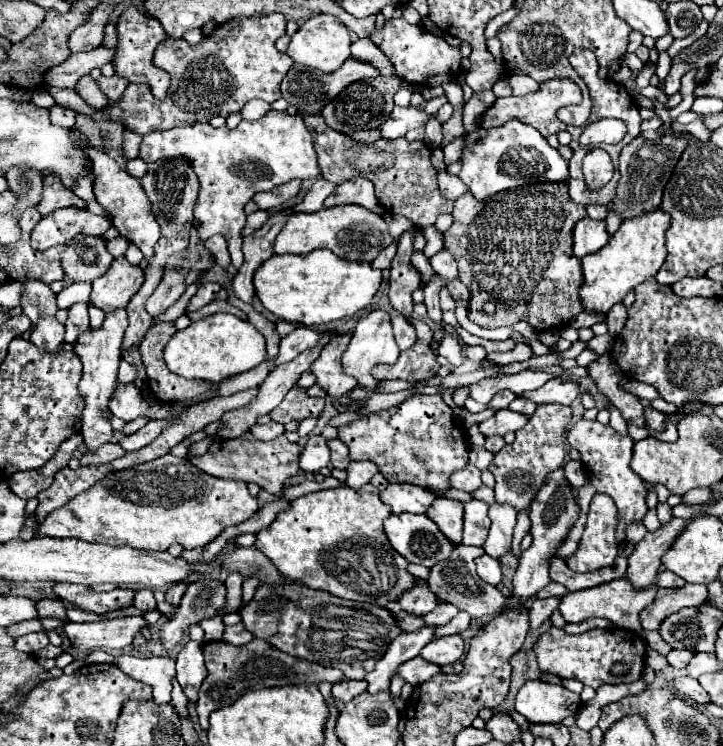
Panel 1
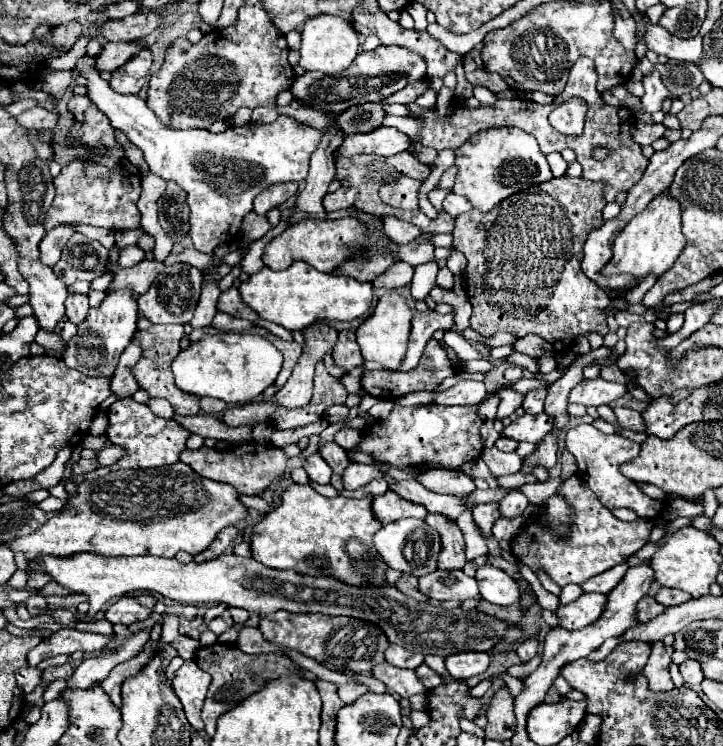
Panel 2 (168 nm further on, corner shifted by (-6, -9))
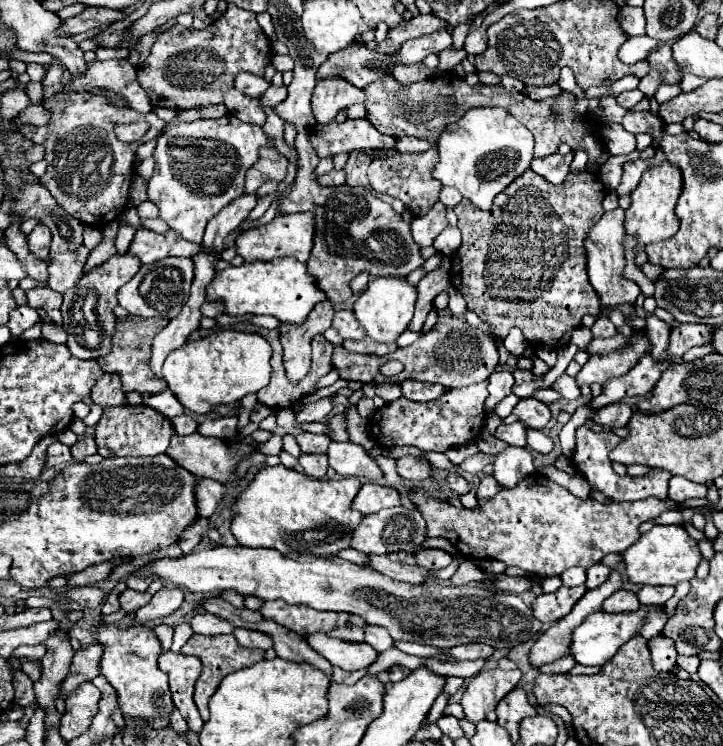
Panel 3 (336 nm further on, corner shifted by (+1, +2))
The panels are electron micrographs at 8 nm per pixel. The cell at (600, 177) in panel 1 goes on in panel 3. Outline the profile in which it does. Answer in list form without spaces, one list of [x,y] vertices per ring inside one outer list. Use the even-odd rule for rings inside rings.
[[[528,171],[494,197],[492,209],[482,211],[468,199],[462,199],[460,205],[452,209],[458,215],[462,245],[452,255],[450,281],[464,295],[468,309],[496,329],[498,339],[504,339],[510,327],[520,327],[532,347],[560,349],[570,343],[572,331],[580,327],[582,315],[590,313],[600,317],[602,303],[586,275],[584,237],[588,229],[602,217],[602,199],[606,193],[608,189],[600,177],[588,171],[578,175],[568,173],[560,185],[552,185],[542,175]]]

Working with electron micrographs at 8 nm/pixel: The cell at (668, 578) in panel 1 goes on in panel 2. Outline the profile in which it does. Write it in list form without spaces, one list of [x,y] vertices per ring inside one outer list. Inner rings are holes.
[[[659,588],[659,592],[655,594],[655,600],[663,606],[679,606],[679,604],[691,600],[691,596],[687,596],[687,592],[679,592],[673,588]]]

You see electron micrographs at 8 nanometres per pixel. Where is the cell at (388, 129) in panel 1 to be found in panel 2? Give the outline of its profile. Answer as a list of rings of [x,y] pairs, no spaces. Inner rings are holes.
[[[375,128],[367,134],[349,134],[345,136],[343,146],[339,148],[341,156],[355,154],[377,154],[377,156],[395,156],[405,152],[411,146],[407,134],[397,128]]]

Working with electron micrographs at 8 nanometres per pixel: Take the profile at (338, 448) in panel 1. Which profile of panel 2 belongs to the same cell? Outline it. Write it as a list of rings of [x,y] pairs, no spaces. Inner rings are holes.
[[[325,442],[323,446],[319,446],[319,454],[333,468],[335,474],[341,474],[347,468],[347,464],[349,464],[347,452],[341,446],[337,446],[335,442]]]

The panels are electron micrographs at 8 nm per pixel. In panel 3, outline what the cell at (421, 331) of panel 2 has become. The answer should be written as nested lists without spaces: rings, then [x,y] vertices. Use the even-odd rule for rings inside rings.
[[[432,271],[428,273],[416,287],[418,291],[418,299],[416,299],[416,311],[408,325],[410,331],[420,331],[424,327],[426,315],[430,313],[430,305],[434,301],[434,297],[442,291],[446,291],[450,287],[450,277],[448,273],[442,271]]]

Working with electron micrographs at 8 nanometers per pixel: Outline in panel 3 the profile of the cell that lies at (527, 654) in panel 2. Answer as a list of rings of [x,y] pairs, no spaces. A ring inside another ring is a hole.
[[[492,669],[492,671],[480,671],[478,675],[474,675],[462,695],[462,707],[464,707],[466,719],[470,719],[472,723],[486,719],[486,713],[494,711],[500,699],[512,687],[516,687],[520,679],[522,679],[522,673],[518,669],[516,671]]]

